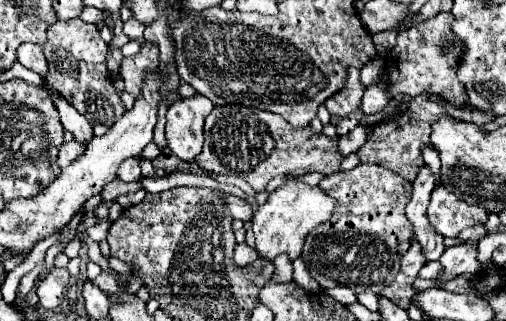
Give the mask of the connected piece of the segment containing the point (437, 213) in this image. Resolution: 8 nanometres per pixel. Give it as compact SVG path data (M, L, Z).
M442 184L434 188L426 216L432 228L436 228L440 236L448 236L448 238L456 238L460 230L474 224L484 224L488 220L484 208L476 208L458 200Z

